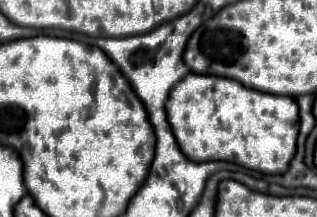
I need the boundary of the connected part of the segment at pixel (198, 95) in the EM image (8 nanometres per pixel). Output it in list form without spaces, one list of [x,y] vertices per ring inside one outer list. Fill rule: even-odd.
[[[189,72],[167,100],[167,120],[187,158],[227,160],[263,174],[283,174],[297,150],[299,106],[289,96],[247,88],[235,80]]]

